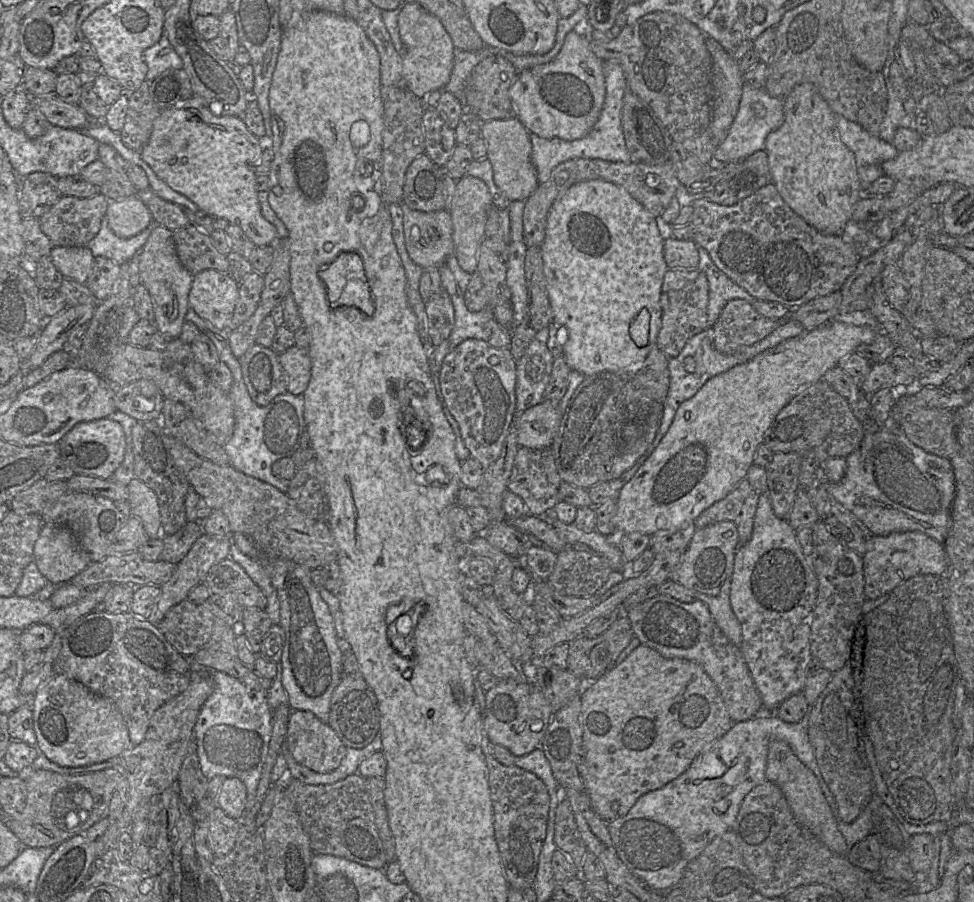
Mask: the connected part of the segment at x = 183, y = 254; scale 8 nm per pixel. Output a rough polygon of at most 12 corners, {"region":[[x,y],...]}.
{"region":[[189,225],[172,232],[181,265],[192,276],[229,273],[227,256]]}

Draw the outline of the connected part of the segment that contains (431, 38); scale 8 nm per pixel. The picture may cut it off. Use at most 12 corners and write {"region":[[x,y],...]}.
{"region":[[418,3],[398,17],[405,86],[427,105],[450,80],[455,49]]}

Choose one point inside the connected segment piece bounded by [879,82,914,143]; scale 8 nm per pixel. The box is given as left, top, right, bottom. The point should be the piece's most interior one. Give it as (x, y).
(895, 116)

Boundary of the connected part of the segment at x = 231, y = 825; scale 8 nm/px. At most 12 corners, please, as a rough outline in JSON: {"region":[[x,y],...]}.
{"region":[[215,807],[208,816],[214,856],[235,846],[238,821]]}

